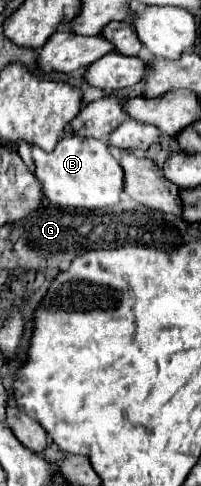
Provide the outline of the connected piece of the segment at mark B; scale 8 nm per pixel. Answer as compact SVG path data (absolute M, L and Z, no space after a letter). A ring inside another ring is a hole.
M67 136L59 140L53 152L33 148L35 176L39 178L45 196L65 208L101 210L119 202L119 190L123 190L123 170L119 160L109 152L107 144L93 138Z

